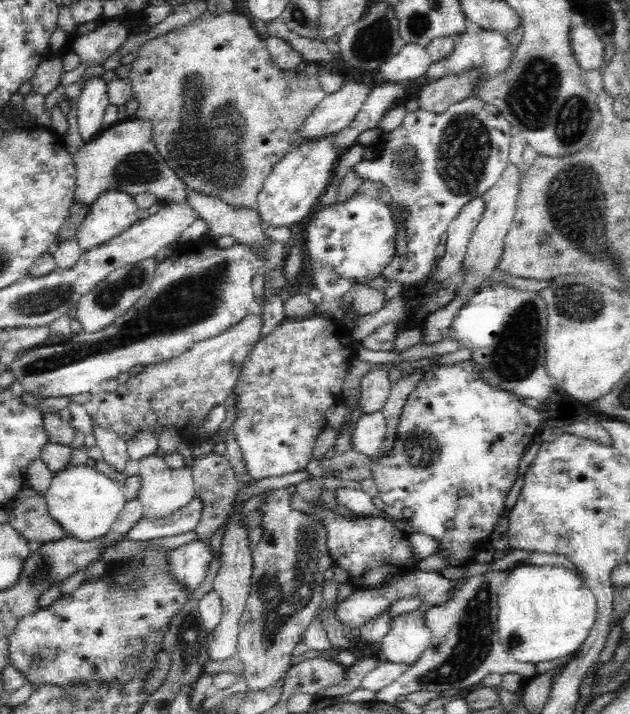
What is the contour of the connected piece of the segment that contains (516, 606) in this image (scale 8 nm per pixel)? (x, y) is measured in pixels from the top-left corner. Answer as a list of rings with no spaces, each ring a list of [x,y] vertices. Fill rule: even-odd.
[[[516,565],[516,568],[511,568],[507,570],[508,576],[506,580],[502,583],[499,590],[498,597],[498,636],[501,645],[504,649],[516,660],[520,662],[546,662],[546,660],[554,660],[554,658],[562,658],[563,656],[568,656],[572,652],[576,652],[582,646],[582,643],[586,640],[589,632],[591,631],[592,625],[594,624],[597,615],[597,605],[595,593],[591,591],[583,583],[583,580],[578,576],[578,573],[574,570],[568,570],[564,567],[557,567],[552,565]]]

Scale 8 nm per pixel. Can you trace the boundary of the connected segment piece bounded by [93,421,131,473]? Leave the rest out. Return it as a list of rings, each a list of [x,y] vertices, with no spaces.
[[[93,421],[93,435],[103,453],[104,462],[115,471],[125,472],[126,463],[131,460],[127,450],[127,441],[120,439],[112,431],[106,431],[97,426],[96,421]]]

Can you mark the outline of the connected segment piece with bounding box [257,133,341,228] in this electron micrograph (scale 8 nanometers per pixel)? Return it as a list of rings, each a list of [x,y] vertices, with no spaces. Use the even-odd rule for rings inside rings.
[[[336,133],[323,136],[318,142],[306,142],[304,146],[289,150],[282,160],[274,165],[257,196],[257,211],[260,220],[272,226],[290,228],[298,221],[310,217],[320,202],[320,196],[329,186],[334,168],[341,157],[338,147],[334,147],[334,136]]]

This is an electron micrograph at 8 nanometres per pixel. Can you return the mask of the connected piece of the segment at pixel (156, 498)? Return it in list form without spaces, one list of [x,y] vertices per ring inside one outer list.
[[[152,454],[139,461],[141,488],[139,500],[143,505],[143,517],[149,520],[164,520],[180,512],[195,498],[195,485],[193,480],[193,465],[189,463],[180,469],[169,468],[163,458]]]

